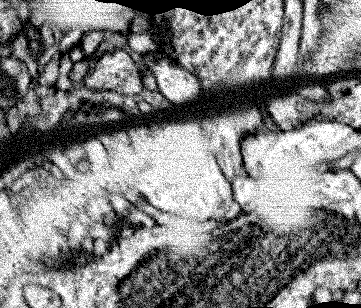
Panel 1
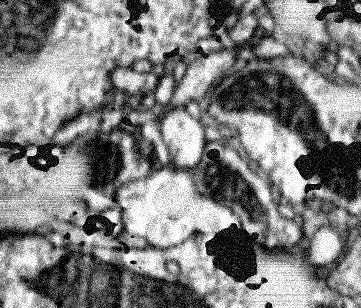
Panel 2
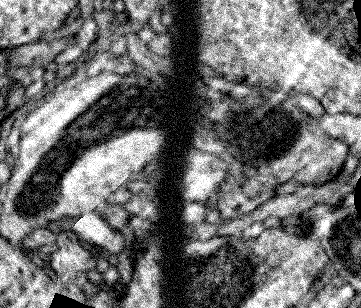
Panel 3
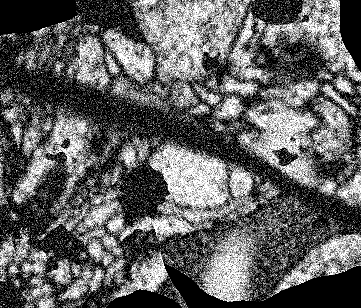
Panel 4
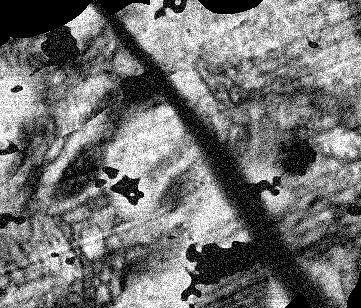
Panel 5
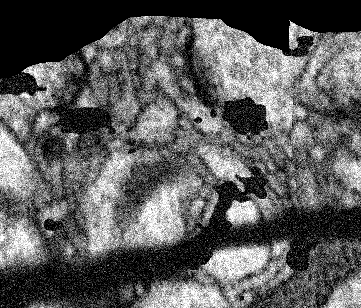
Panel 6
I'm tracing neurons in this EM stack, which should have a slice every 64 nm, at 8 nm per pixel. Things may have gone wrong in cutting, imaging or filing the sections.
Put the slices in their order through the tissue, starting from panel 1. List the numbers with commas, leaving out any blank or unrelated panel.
1, 4, 6, 5, 2, 3

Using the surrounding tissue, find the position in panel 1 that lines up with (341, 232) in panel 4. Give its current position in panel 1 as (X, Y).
(331, 253)

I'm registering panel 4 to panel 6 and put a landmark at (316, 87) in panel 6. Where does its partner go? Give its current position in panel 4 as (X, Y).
(246, 58)

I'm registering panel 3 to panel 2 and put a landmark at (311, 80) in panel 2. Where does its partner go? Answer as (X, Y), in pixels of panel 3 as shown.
(73, 100)

